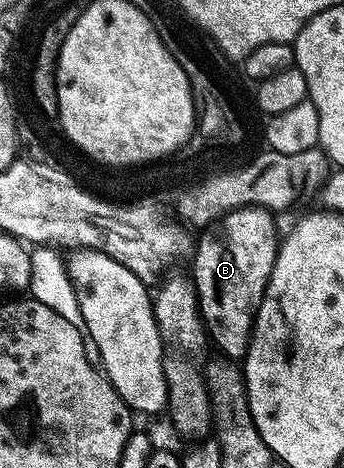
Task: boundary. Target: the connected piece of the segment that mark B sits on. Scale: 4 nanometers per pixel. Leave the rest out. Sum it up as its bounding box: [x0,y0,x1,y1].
[192,208,280,361]

